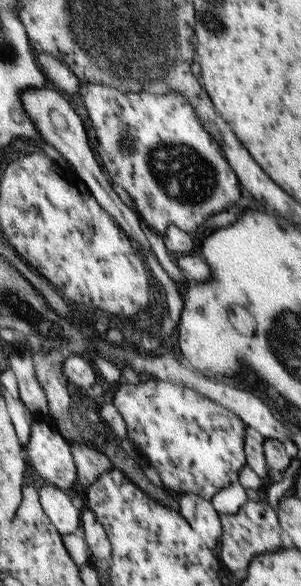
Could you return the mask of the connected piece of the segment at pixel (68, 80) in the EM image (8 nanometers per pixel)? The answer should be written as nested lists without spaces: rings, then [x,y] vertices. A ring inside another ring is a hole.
[[[40,54],[38,61],[52,85],[56,85],[60,91],[70,95],[80,93],[83,83],[65,61],[59,60],[52,54]]]

